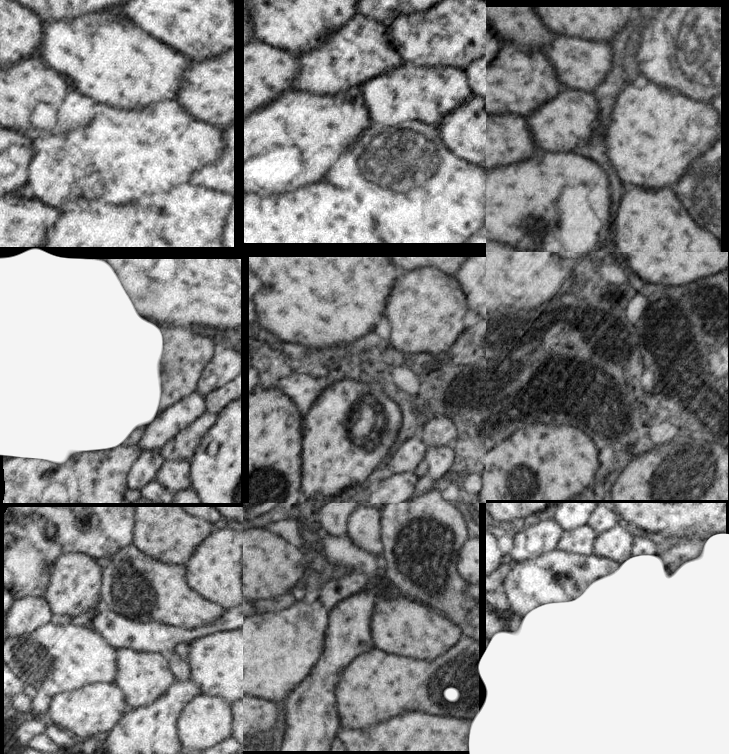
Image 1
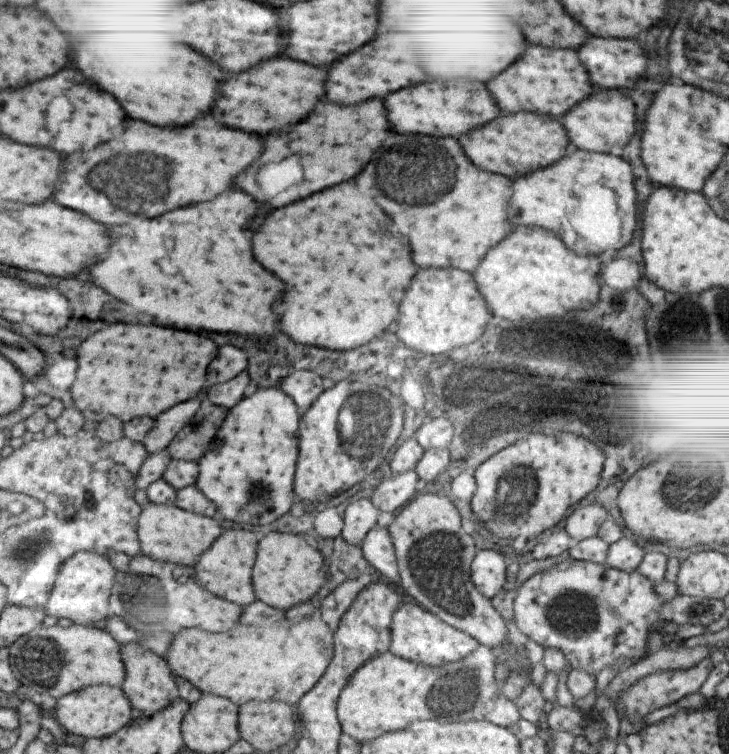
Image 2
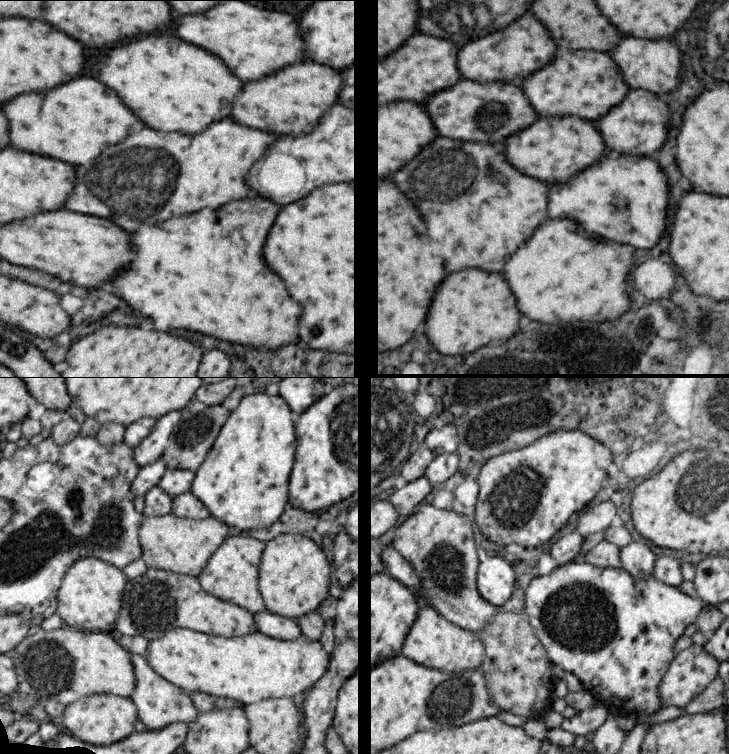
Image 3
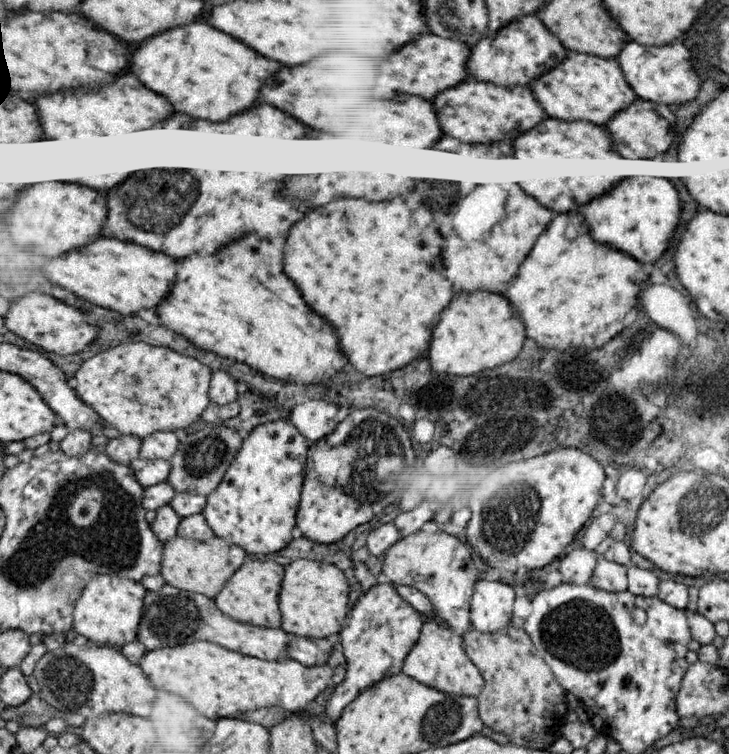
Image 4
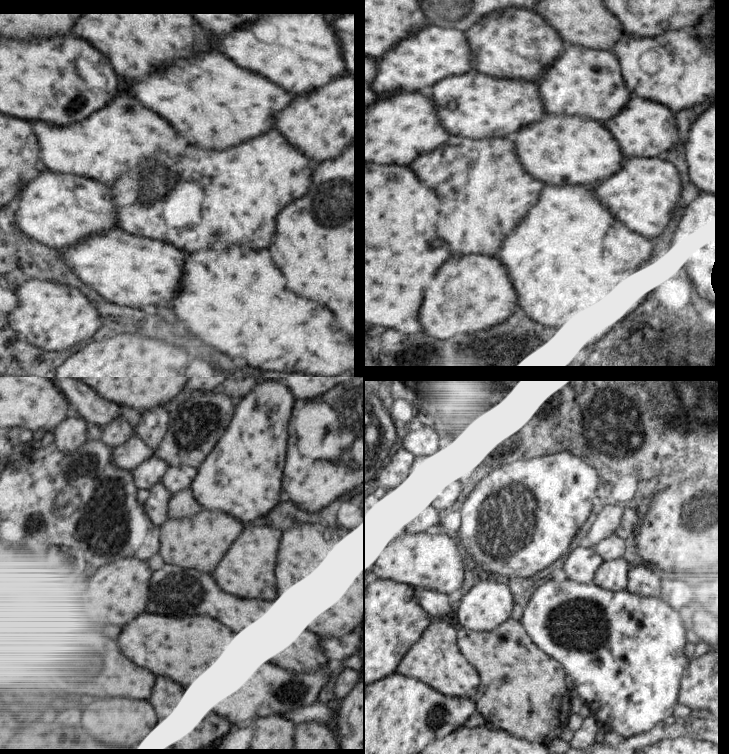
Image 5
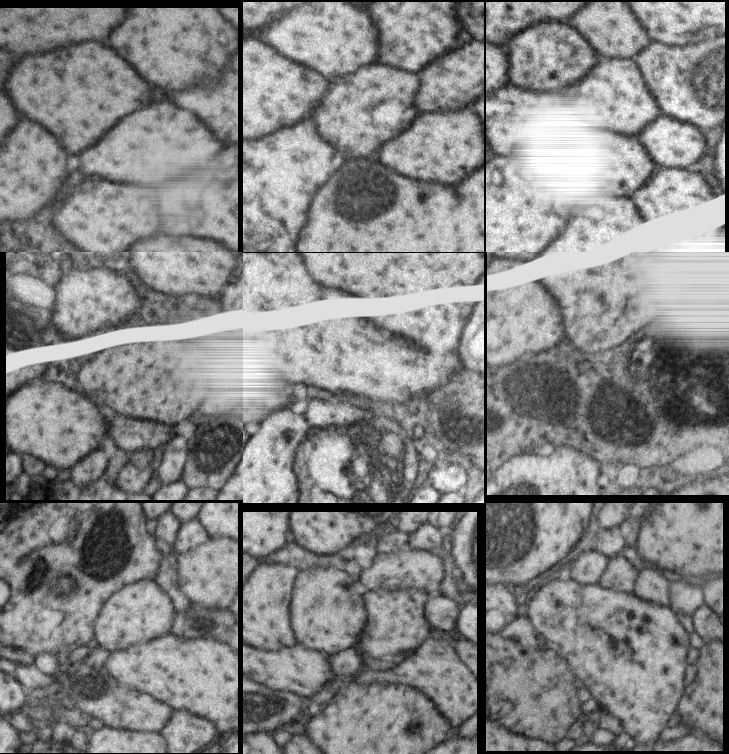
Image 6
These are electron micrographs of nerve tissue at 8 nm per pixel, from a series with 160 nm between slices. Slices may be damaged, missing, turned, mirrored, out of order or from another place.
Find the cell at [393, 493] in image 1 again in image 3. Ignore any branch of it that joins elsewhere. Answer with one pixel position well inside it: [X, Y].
[405, 500]

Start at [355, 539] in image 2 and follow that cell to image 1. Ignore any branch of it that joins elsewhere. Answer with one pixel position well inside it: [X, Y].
[332, 517]

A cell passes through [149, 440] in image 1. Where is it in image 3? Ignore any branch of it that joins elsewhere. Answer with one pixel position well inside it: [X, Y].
[152, 447]

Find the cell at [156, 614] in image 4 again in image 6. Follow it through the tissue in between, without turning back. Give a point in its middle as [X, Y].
[294, 670]

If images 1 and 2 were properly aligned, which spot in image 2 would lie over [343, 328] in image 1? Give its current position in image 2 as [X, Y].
[338, 323]

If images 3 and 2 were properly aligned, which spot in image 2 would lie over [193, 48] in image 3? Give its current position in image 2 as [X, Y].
[204, 48]

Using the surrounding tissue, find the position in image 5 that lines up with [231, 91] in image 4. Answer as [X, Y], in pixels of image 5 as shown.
[213, 113]

